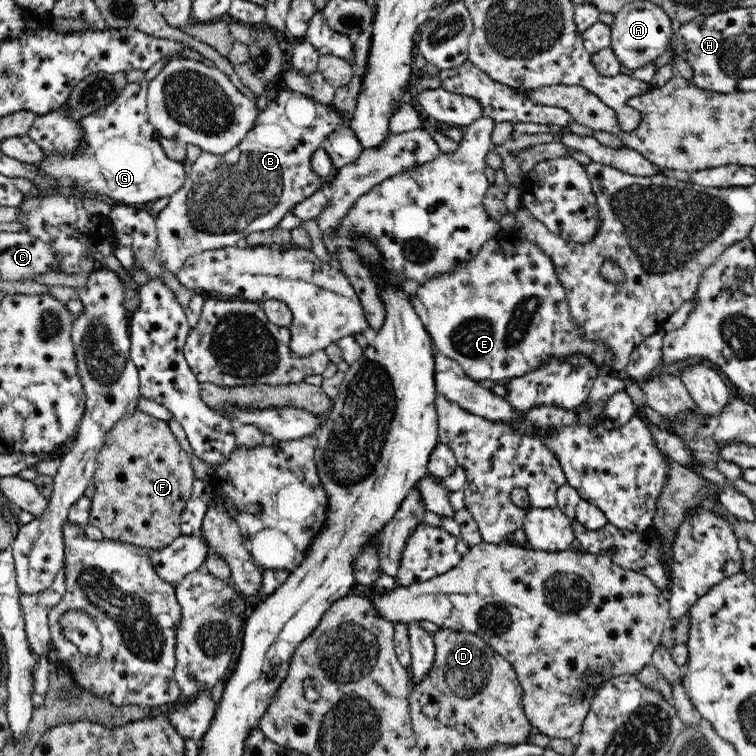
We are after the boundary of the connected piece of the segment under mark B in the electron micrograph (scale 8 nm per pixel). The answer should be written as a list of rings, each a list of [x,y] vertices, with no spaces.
[[[282,90],[278,91],[278,94],[267,102],[267,107],[259,113],[258,118],[256,118],[256,124],[254,128],[246,134],[246,138],[230,150],[226,152],[224,156],[214,156],[213,154],[208,154],[207,152],[202,152],[197,158],[196,162],[192,165],[192,171],[187,176],[182,188],[178,189],[178,192],[175,192],[170,196],[168,204],[163,210],[158,212],[155,215],[155,223],[158,232],[158,253],[162,257],[162,263],[164,267],[171,271],[172,273],[177,273],[180,270],[181,266],[184,266],[185,260],[192,255],[207,251],[214,250],[219,248],[224,248],[227,246],[234,246],[240,238],[244,238],[250,235],[252,232],[262,232],[265,230],[270,230],[276,228],[278,221],[289,212],[289,208],[292,205],[295,205],[297,202],[307,199],[315,190],[322,189],[325,190],[329,185],[329,178],[318,178],[312,171],[310,166],[311,154],[319,147],[322,143],[325,142],[326,136],[334,132],[339,127],[344,126],[344,122],[348,120],[346,116],[339,116],[330,104],[320,104],[315,102],[313,99],[300,92],[293,92],[292,90]]]

